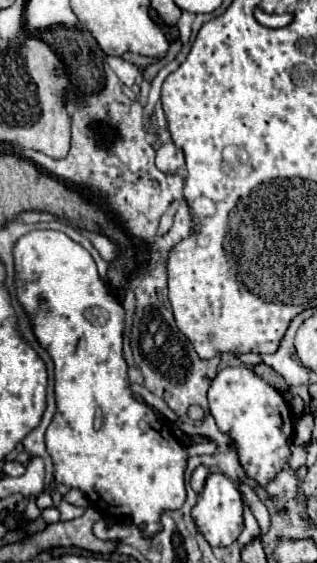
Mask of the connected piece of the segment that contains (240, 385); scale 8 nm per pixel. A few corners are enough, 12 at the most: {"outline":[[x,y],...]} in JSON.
{"outline":[[248,367],[222,369],[210,413],[268,483],[290,457],[294,415]]}

